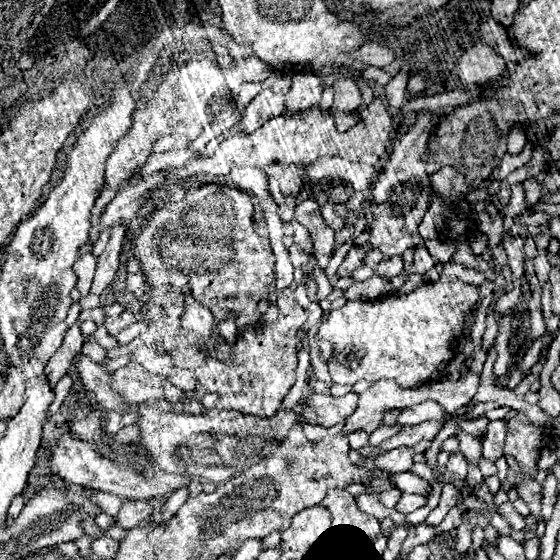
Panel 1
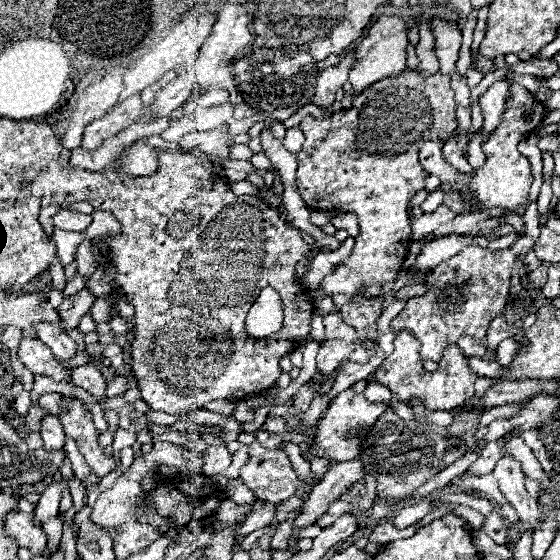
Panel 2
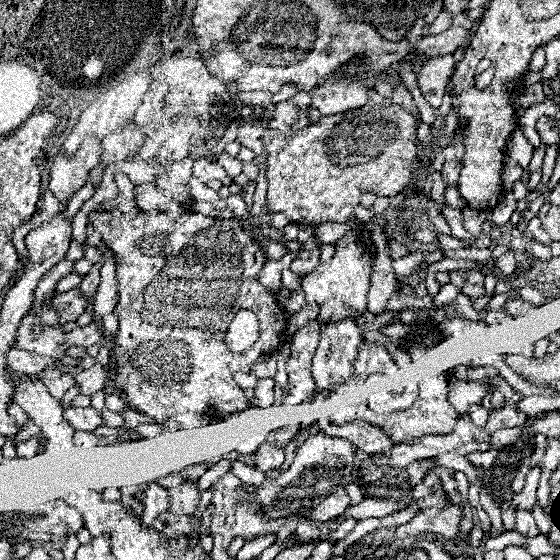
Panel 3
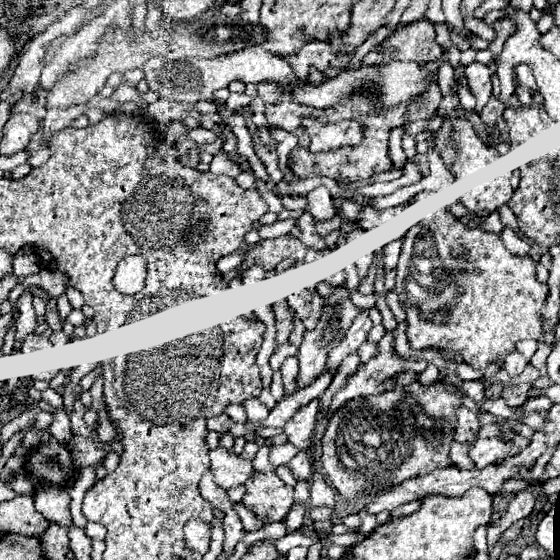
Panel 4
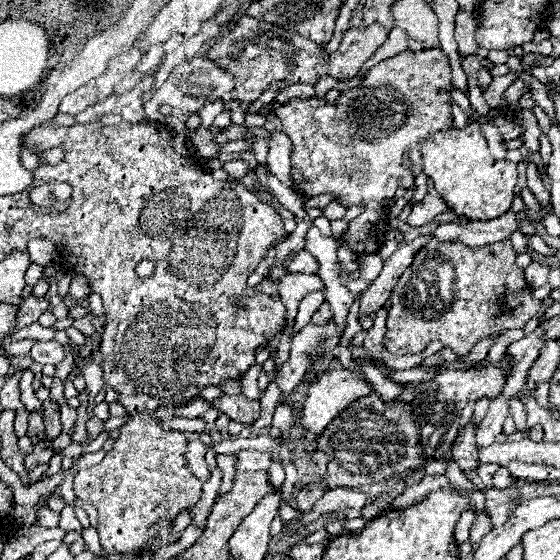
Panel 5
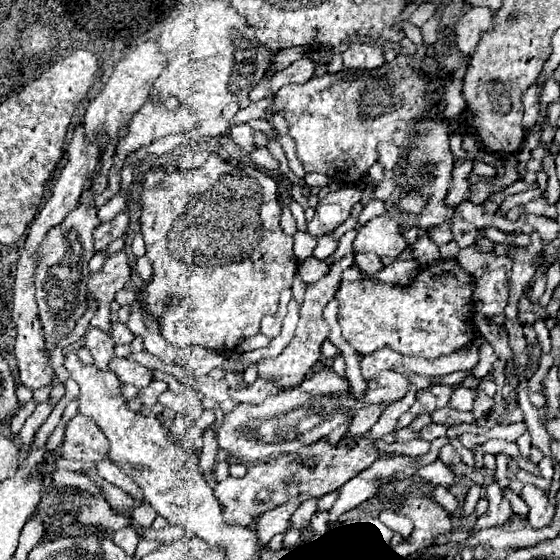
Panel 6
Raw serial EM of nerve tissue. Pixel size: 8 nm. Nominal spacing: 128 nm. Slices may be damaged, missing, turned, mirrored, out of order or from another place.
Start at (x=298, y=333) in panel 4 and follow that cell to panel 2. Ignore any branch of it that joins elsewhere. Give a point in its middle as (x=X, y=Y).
(x=368, y=164)

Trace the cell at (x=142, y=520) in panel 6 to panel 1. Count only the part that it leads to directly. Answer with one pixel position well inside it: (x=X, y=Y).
(x=133, y=513)

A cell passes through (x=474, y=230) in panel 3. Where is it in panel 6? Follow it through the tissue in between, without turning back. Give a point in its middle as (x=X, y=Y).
(x=529, y=196)

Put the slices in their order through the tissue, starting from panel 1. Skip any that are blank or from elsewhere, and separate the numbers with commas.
1, 6, 3, 2, 5, 4

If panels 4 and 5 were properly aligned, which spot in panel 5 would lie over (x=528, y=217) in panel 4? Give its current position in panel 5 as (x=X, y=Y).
(x=532, y=221)

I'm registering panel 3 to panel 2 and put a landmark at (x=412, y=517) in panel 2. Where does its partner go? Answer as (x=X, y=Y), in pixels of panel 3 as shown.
(x=393, y=548)

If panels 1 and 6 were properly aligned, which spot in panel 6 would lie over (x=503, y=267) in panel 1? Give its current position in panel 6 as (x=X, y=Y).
(x=525, y=241)

